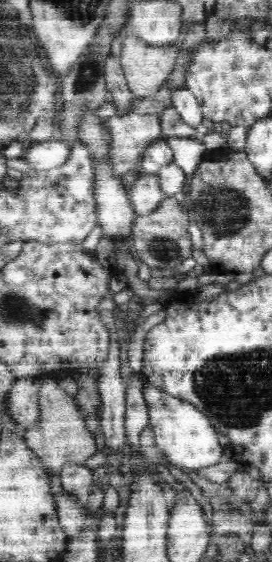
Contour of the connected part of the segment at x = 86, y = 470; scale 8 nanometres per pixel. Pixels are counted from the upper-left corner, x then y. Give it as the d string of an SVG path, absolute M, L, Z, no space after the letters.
M65 463L60 472L61 485L65 489L65 493L73 495L73 499L79 499L87 516L87 498L91 492L93 485L93 470L87 465L79 465L77 463Z

